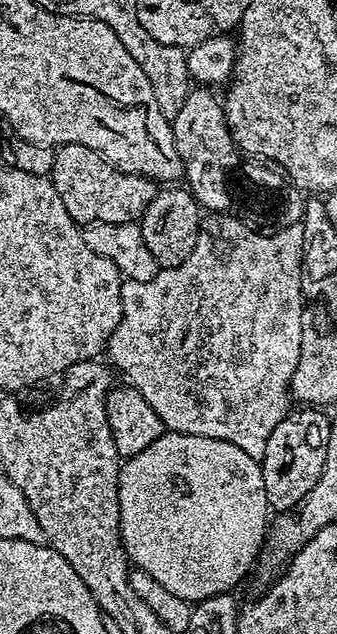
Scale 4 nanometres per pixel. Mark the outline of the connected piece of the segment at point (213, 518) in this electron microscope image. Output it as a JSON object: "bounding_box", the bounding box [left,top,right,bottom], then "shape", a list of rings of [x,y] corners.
{"bounding_box":[118,432,270,604],"shape":[[[166,432],[150,444],[150,448],[138,452],[138,456],[127,459],[120,467],[118,480],[118,508],[120,509],[120,535],[124,541],[124,550],[128,554],[128,561],[137,570],[150,572],[162,588],[174,592],[174,596],[182,596],[189,604],[206,600],[210,596],[229,593],[244,577],[262,554],[264,539],[270,529],[270,507],[266,500],[266,484],[262,480],[262,472],[257,459],[246,456],[242,448],[230,444],[226,440],[218,440],[201,434],[177,434]]]}

